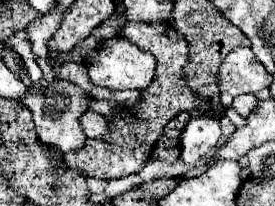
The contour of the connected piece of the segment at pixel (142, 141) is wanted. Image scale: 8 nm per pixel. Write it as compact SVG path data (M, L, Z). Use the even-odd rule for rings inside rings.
M127 22L123 28L123 36L129 38L133 44L137 44L143 50L149 50L157 58L157 74L155 80L147 90L143 90L143 98L137 102L135 108L127 108L125 118L109 118L109 130L111 140L87 140L81 150L67 152L63 156L67 166L73 166L81 170L83 176L99 178L99 180L111 180L121 178L139 172L151 158L151 150L157 144L157 138L161 136L163 126L175 118L181 110L211 110L209 98L199 98L195 94L183 76L183 66L189 62L189 46L185 38L171 26L171 24L145 24L145 22Z

